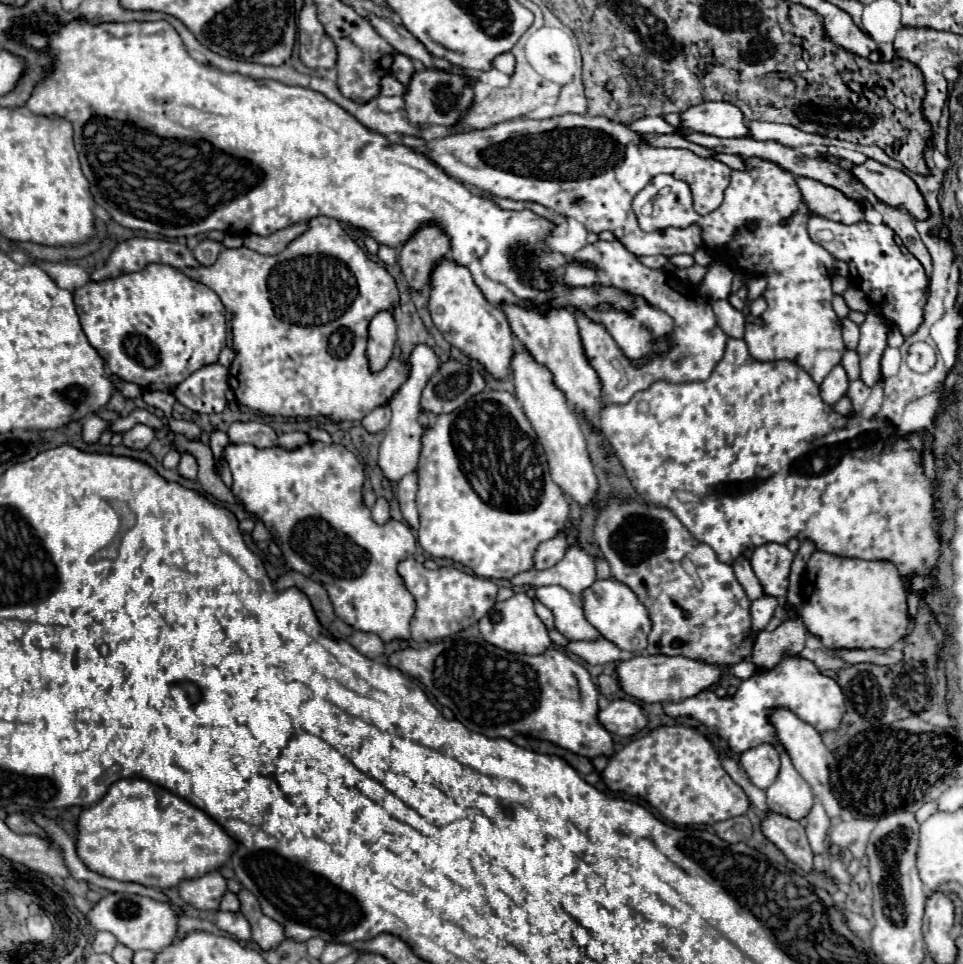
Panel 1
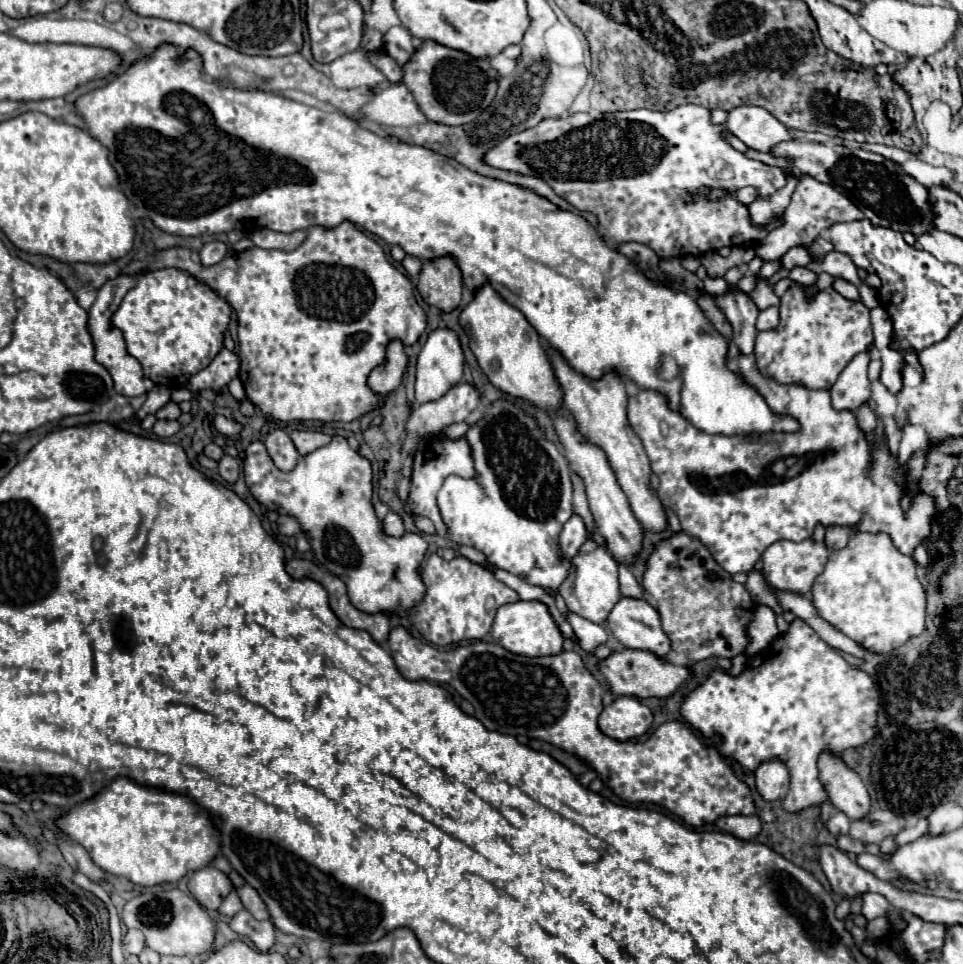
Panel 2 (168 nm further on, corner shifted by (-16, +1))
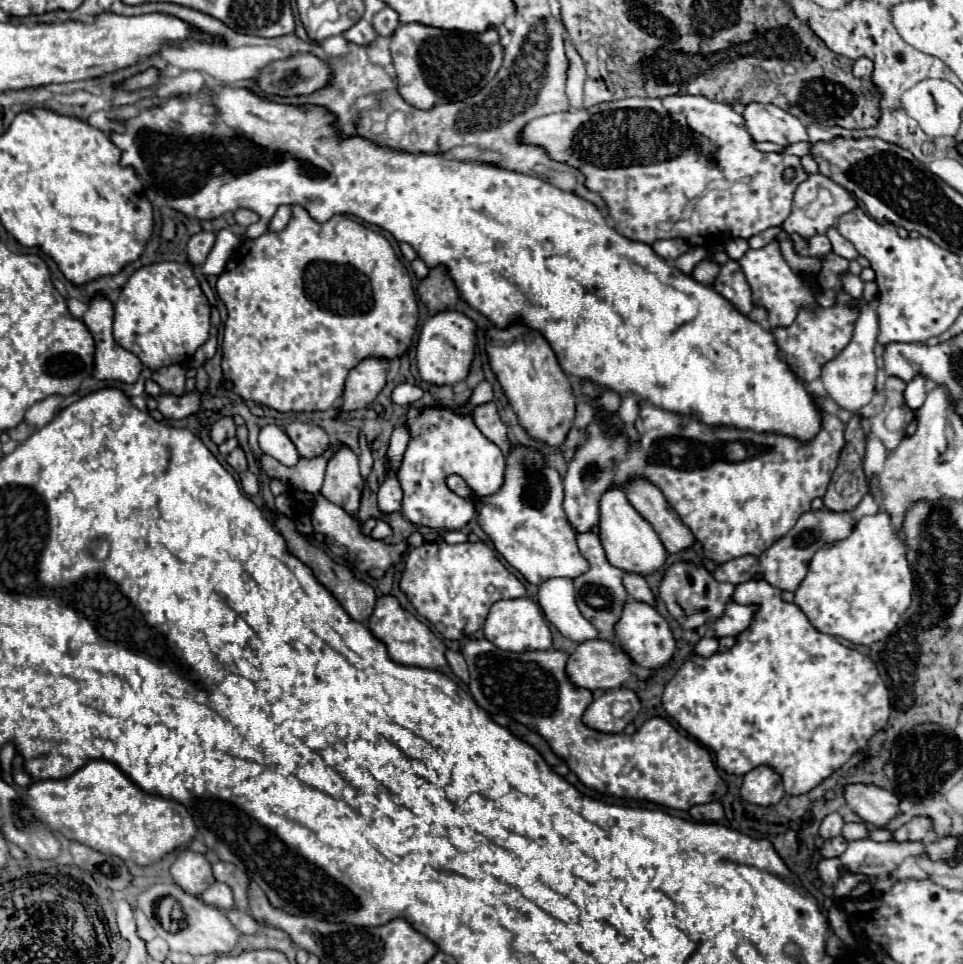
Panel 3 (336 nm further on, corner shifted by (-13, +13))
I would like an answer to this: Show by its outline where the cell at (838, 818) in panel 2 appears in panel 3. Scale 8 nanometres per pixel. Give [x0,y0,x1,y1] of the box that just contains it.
[819,813,845,839]

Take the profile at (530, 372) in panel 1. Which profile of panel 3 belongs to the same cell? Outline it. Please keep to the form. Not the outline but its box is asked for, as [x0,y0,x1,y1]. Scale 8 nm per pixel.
[599,487,667,577]

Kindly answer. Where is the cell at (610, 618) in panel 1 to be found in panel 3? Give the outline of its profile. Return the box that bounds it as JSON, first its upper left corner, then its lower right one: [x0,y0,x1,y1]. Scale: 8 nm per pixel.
[615,599,675,669]

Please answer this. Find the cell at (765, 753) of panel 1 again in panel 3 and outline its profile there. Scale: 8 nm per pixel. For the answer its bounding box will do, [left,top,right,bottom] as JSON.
[741,767,783,805]

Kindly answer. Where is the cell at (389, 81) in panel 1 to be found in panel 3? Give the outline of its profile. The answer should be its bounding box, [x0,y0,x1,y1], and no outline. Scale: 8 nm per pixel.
[343,19,377,45]

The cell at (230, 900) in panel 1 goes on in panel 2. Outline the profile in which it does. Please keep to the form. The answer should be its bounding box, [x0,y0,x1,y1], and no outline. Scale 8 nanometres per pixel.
[220,889,244,917]

